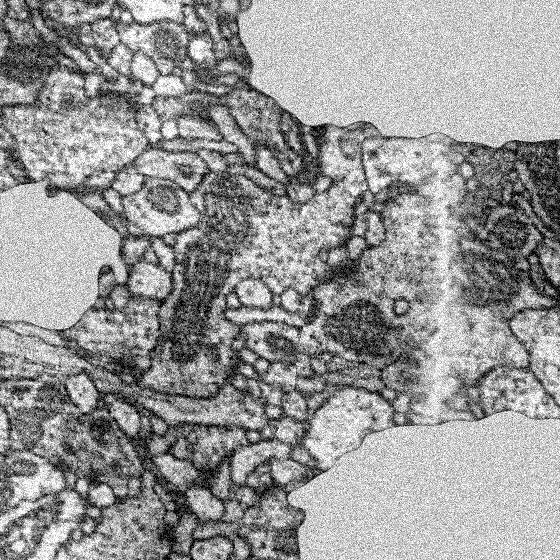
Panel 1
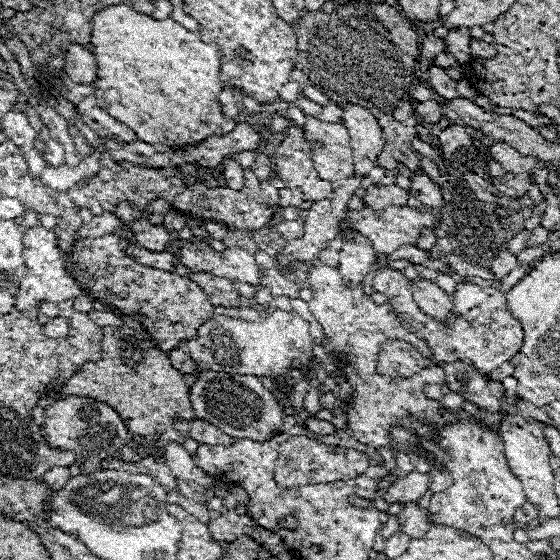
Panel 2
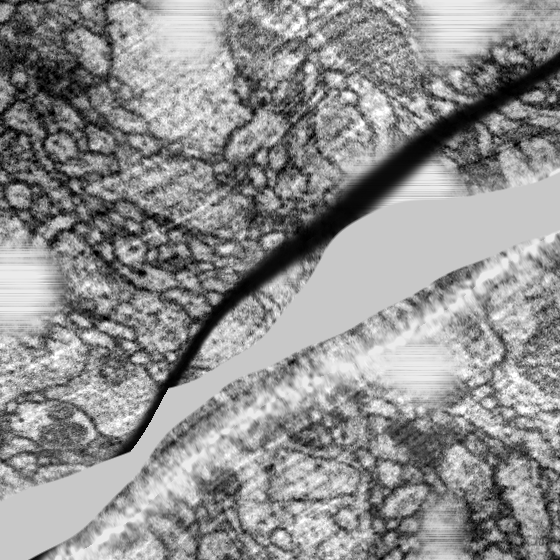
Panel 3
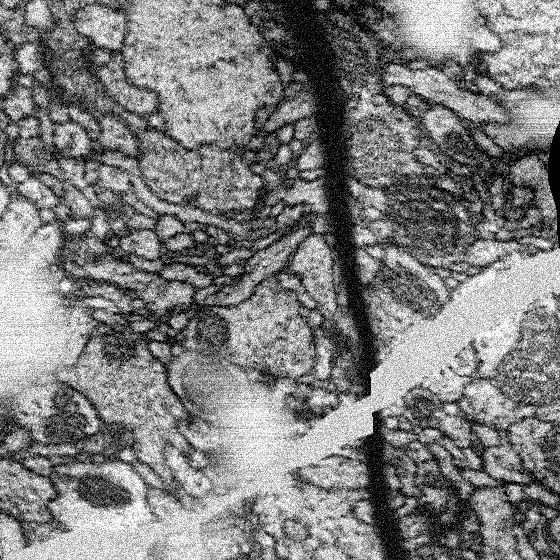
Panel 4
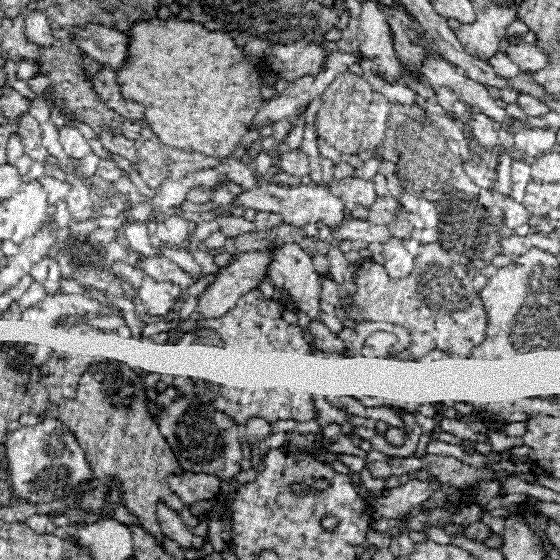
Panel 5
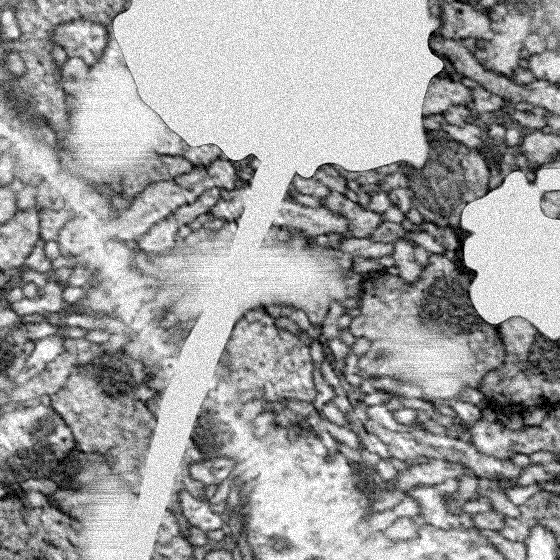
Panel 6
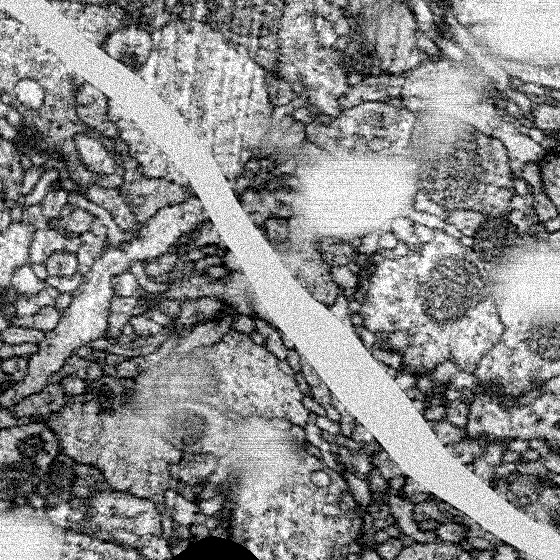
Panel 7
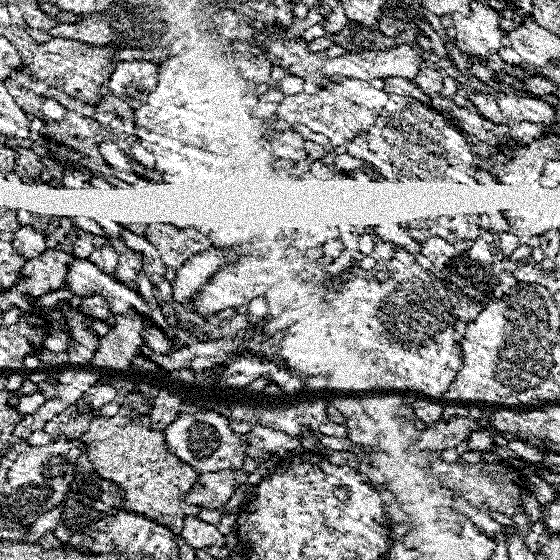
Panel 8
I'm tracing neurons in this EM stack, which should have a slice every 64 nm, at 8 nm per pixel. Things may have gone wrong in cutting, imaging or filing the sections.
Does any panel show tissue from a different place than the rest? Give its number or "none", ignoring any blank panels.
1

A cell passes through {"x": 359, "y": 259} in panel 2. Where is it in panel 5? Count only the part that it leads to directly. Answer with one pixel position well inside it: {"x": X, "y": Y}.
{"x": 330, "y": 295}

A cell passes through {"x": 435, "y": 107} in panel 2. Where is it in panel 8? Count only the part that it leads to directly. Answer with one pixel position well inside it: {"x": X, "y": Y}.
{"x": 431, "y": 82}

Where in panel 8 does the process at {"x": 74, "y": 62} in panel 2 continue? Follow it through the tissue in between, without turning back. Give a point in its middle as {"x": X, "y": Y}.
{"x": 135, "y": 80}

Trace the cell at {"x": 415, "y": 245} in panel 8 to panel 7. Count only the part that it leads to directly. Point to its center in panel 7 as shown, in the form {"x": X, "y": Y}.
{"x": 421, "y": 202}

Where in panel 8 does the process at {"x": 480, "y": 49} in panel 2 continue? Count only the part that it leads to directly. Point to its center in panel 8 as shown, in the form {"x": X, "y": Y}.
{"x": 534, "y": 44}

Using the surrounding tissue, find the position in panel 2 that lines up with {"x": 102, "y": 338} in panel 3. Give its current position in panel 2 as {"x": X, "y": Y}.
{"x": 120, "y": 324}

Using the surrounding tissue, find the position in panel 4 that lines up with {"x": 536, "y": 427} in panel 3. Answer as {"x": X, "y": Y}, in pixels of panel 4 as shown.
{"x": 510, "y": 440}

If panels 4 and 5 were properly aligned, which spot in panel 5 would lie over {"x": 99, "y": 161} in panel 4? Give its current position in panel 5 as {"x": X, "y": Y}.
{"x": 97, "y": 155}

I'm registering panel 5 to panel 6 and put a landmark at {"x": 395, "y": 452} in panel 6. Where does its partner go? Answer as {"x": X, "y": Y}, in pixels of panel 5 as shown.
{"x": 395, "y": 472}

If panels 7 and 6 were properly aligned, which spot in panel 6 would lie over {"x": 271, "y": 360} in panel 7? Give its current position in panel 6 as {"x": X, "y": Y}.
{"x": 288, "y": 343}

